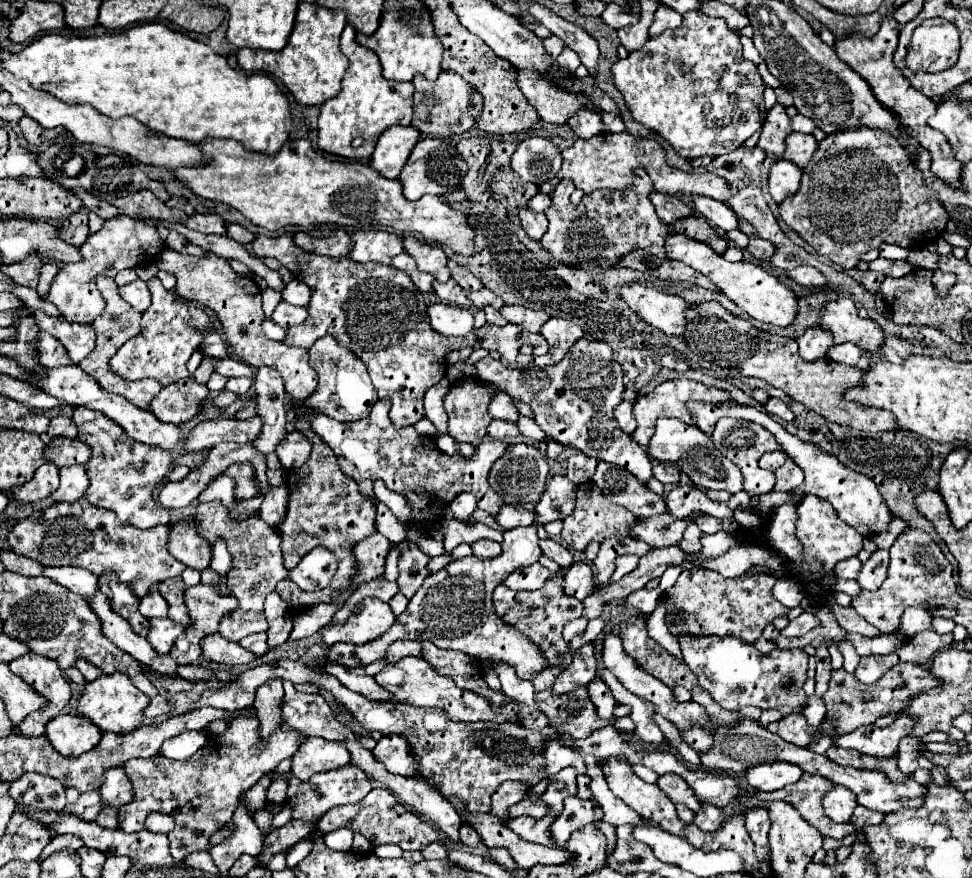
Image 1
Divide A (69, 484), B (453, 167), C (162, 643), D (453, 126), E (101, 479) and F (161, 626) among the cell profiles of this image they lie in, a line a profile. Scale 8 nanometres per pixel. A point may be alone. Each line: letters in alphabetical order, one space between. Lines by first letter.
A
B
C F
D
E

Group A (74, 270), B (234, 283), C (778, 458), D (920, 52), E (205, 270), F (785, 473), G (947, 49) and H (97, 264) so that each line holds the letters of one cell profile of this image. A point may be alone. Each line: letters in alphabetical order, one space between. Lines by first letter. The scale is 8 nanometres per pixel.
A H
B E
C
D G
F

